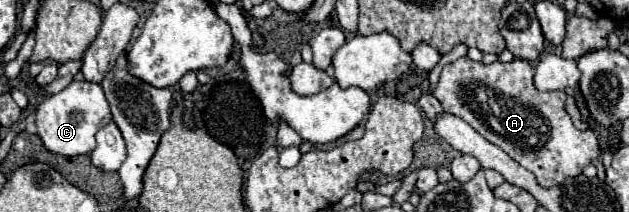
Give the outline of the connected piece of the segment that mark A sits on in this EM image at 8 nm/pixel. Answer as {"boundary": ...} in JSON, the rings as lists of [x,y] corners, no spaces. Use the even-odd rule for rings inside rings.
{"boundary":[[[464,56],[444,66],[432,94],[440,100],[444,112],[466,120],[488,142],[530,170],[542,188],[552,188],[566,178],[578,176],[600,156],[600,146],[592,130],[578,130],[572,124],[566,112],[566,92],[540,92],[532,78],[534,68],[528,60],[484,64]]]}

